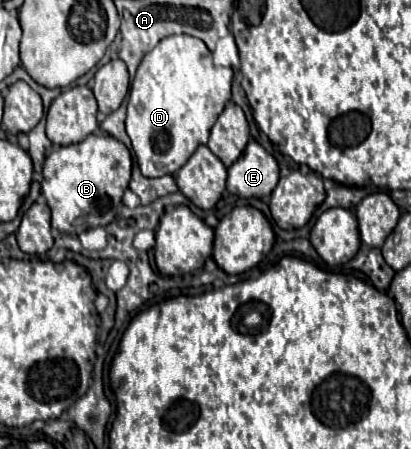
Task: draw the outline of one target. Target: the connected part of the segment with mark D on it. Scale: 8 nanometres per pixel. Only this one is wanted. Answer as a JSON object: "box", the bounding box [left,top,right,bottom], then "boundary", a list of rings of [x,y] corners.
{"box":[127,36,233,178],"boundary":[[[193,36],[163,38],[139,64],[127,102],[127,134],[141,174],[161,178],[177,174],[197,146],[207,144],[209,130],[231,100],[233,70],[217,66],[205,42]]]}

